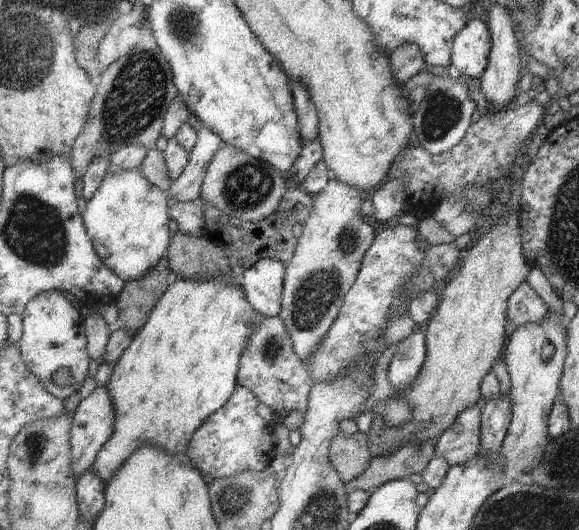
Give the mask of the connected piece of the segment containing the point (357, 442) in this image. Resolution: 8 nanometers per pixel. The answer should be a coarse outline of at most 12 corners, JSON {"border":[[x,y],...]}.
{"border":[[338,431],[329,459],[344,483],[369,465],[367,433]]}

